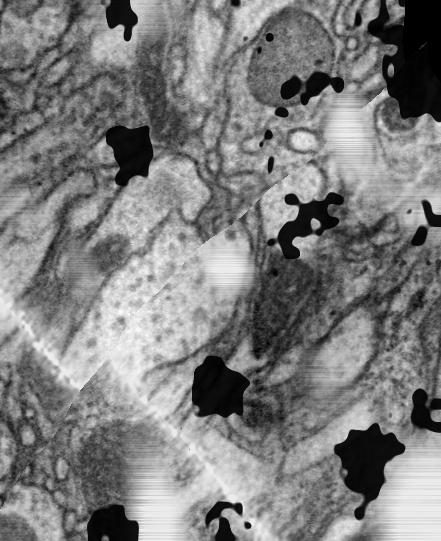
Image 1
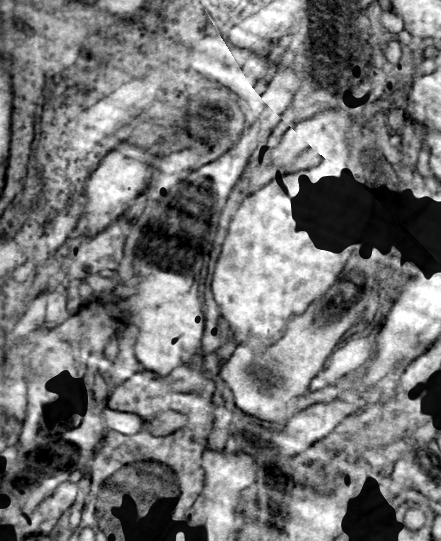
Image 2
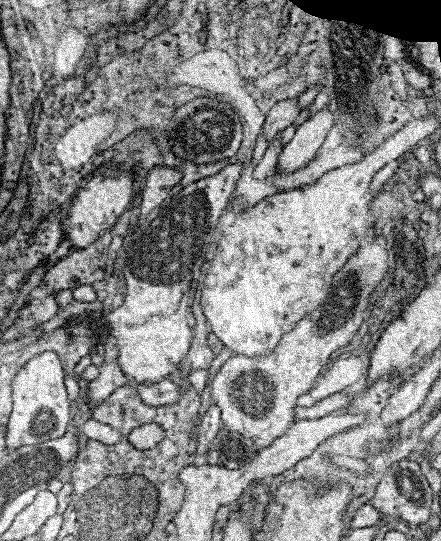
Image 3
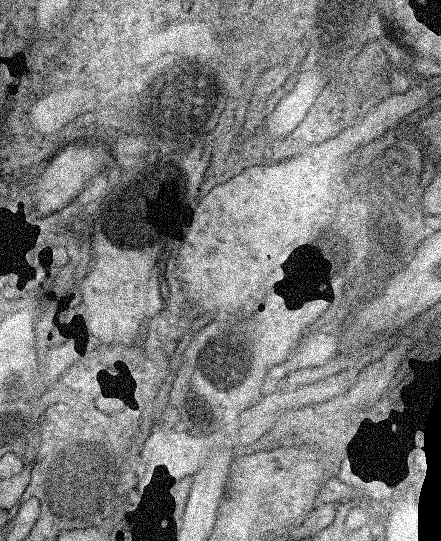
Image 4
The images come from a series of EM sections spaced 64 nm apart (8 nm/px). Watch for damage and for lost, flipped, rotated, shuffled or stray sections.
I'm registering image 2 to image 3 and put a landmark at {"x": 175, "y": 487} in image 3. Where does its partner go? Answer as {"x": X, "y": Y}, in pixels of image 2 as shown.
{"x": 193, "y": 473}

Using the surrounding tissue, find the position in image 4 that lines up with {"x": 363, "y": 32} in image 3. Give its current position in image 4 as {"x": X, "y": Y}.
{"x": 348, "y": 8}

